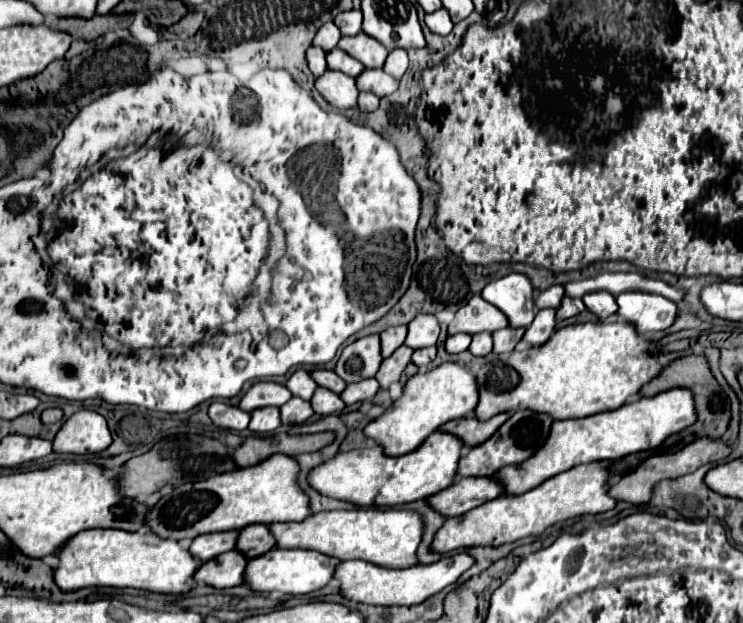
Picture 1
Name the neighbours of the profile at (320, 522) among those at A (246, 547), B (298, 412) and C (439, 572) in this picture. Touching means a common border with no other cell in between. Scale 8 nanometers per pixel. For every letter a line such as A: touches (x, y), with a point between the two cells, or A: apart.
A: touches (272, 535)
B: apart
C: touches (378, 565)

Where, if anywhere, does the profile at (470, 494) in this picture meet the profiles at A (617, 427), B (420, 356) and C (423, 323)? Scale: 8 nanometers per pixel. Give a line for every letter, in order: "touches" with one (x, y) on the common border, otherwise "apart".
A: touches (499, 484)
B: apart
C: apart

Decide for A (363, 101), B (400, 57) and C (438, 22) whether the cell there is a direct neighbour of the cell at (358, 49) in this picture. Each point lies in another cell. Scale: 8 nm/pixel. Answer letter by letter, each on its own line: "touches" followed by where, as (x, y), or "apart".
A: apart
B: touches (385, 59)
C: apart

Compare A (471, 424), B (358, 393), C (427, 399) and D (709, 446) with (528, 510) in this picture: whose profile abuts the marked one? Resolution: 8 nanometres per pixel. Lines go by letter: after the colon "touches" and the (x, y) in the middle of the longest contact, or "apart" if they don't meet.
A: apart
B: apart
C: apart
D: touches (609, 495)

